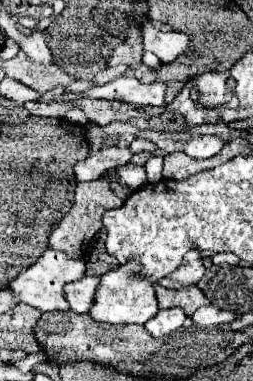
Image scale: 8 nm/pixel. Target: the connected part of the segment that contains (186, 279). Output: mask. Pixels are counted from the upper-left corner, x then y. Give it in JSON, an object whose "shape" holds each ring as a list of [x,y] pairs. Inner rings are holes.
{"shape":[[[190,250],[182,264],[166,278],[162,278],[158,284],[162,284],[164,288],[186,288],[186,286],[192,286],[192,284],[198,284],[198,280],[204,276],[204,264],[202,264],[202,258],[200,254],[196,254],[196,250]]]}

